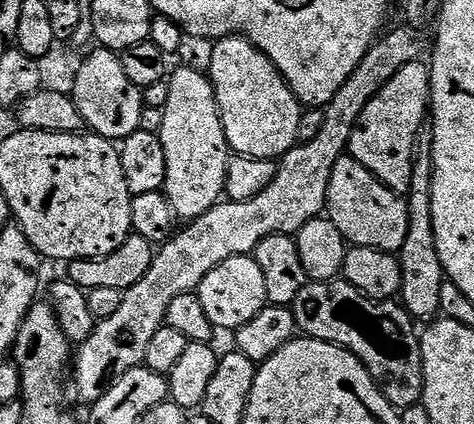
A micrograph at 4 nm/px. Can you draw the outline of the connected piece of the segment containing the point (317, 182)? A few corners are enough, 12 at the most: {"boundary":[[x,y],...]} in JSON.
{"boundary":[[384,31],[257,198],[214,204],[156,251],[74,353],[84,405],[143,364],[173,298],[261,238],[324,215],[361,110],[428,51]]}

